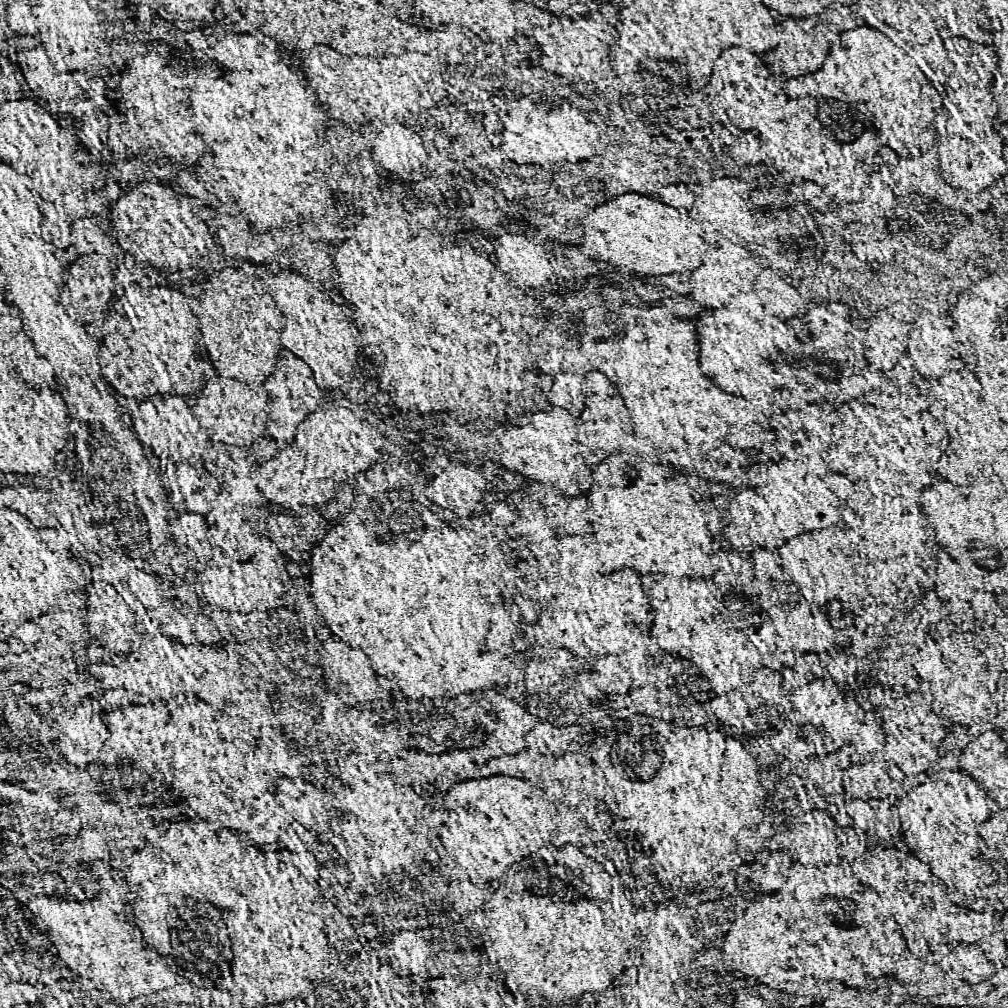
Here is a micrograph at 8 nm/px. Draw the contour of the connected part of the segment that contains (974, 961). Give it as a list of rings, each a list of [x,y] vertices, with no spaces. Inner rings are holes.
[[[957,944],[947,954],[949,966],[957,978],[969,984],[979,984],[983,980],[991,980],[995,976],[995,970],[991,968],[989,960],[983,956],[979,946],[973,944]]]

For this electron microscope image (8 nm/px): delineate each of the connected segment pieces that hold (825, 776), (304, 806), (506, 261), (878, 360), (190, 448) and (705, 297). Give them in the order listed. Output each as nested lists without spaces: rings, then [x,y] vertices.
[[[845,744],[841,746],[841,750],[835,750],[827,756],[805,756],[799,762],[781,762],[783,772],[807,778],[817,786],[837,826],[851,826],[851,820],[845,814],[845,800],[841,788],[841,772],[851,764],[851,754],[853,746]]]
[[[277,778],[275,798],[281,808],[285,808],[295,822],[307,830],[321,834],[327,826],[327,810],[321,792],[303,778]]]
[[[503,234],[497,240],[495,256],[497,268],[519,286],[541,288],[553,276],[553,266],[547,254],[521,236]]]
[[[883,310],[865,336],[865,358],[877,370],[889,370],[907,350],[907,334],[891,312]]]
[[[155,394],[155,396],[145,398],[131,418],[133,418],[137,436],[151,446],[157,458],[191,464],[193,460],[201,460],[201,456],[205,454],[207,438],[199,422],[195,420],[193,412],[187,408],[185,400],[177,394]]]
[[[737,244],[707,246],[703,264],[693,272],[693,300],[705,308],[721,308],[737,292],[749,292],[755,284],[755,264],[751,254]]]

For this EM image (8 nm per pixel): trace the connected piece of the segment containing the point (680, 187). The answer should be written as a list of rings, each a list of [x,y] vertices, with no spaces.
[[[679,180],[661,190],[661,200],[675,208],[689,208],[693,204],[693,192],[685,182]]]

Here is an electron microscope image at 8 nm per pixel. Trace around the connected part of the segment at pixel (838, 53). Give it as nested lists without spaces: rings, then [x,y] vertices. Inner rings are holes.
[[[859,26],[843,32],[833,44],[823,66],[807,76],[789,80],[787,92],[791,98],[833,98],[857,108],[861,114],[865,114],[865,118],[873,122],[879,142],[883,146],[889,146],[901,158],[915,158],[935,144],[933,118],[941,108],[943,84],[929,80],[901,48],[897,48],[885,34],[869,26]]]

